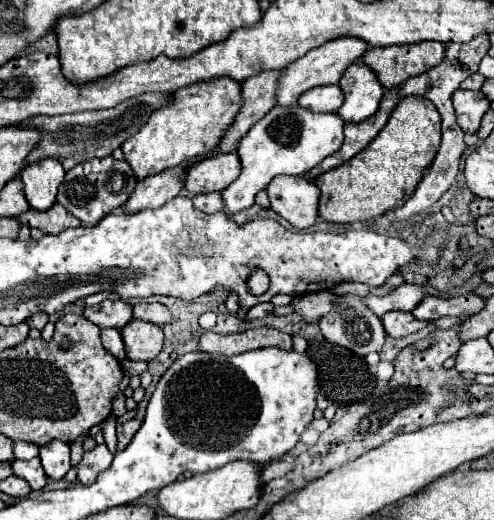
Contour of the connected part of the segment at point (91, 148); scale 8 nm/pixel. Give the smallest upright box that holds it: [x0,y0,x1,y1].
[21,93,169,171]

